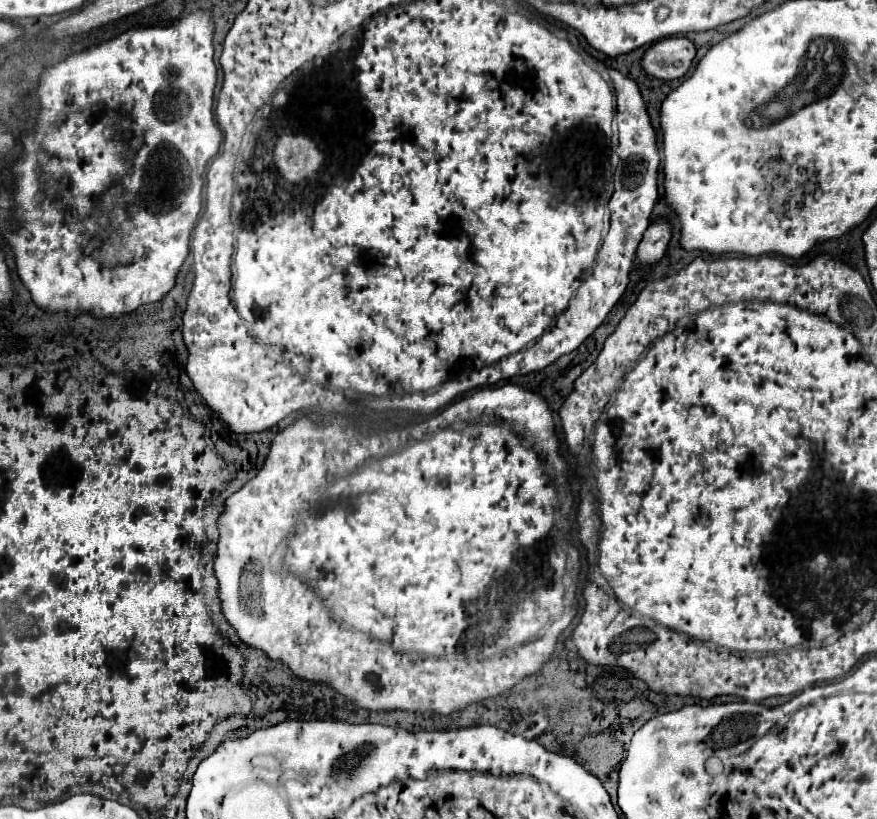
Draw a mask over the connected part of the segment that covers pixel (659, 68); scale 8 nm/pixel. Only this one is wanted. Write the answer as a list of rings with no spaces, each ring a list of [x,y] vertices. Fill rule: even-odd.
[[[667,37],[651,45],[641,61],[647,75],[657,79],[679,79],[691,67],[697,49],[687,37]]]

